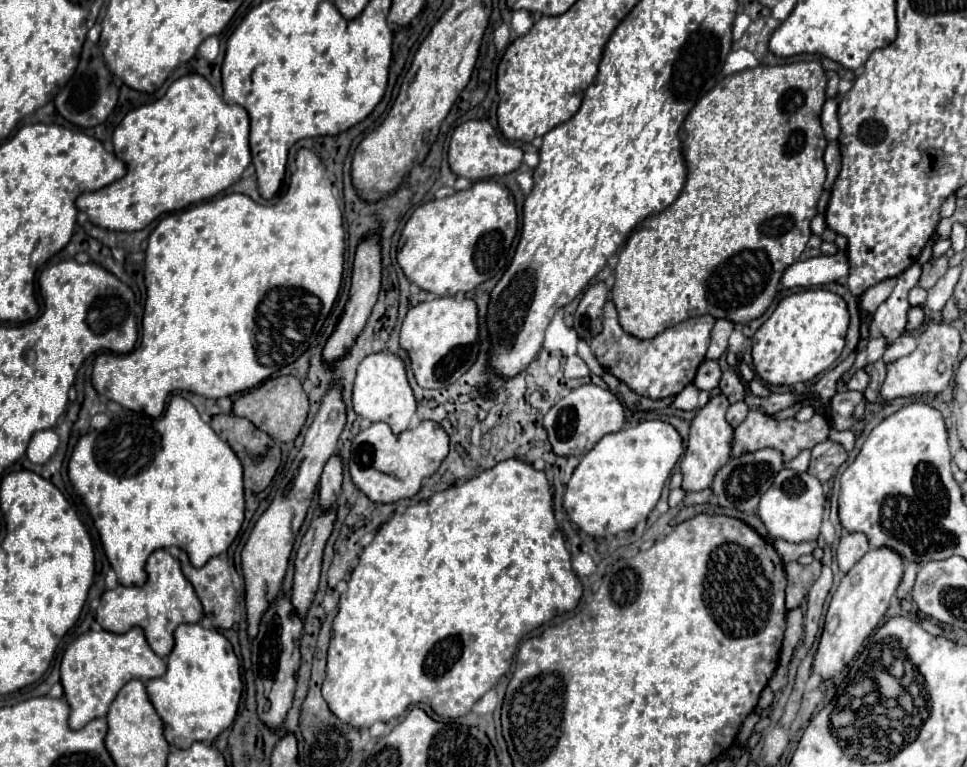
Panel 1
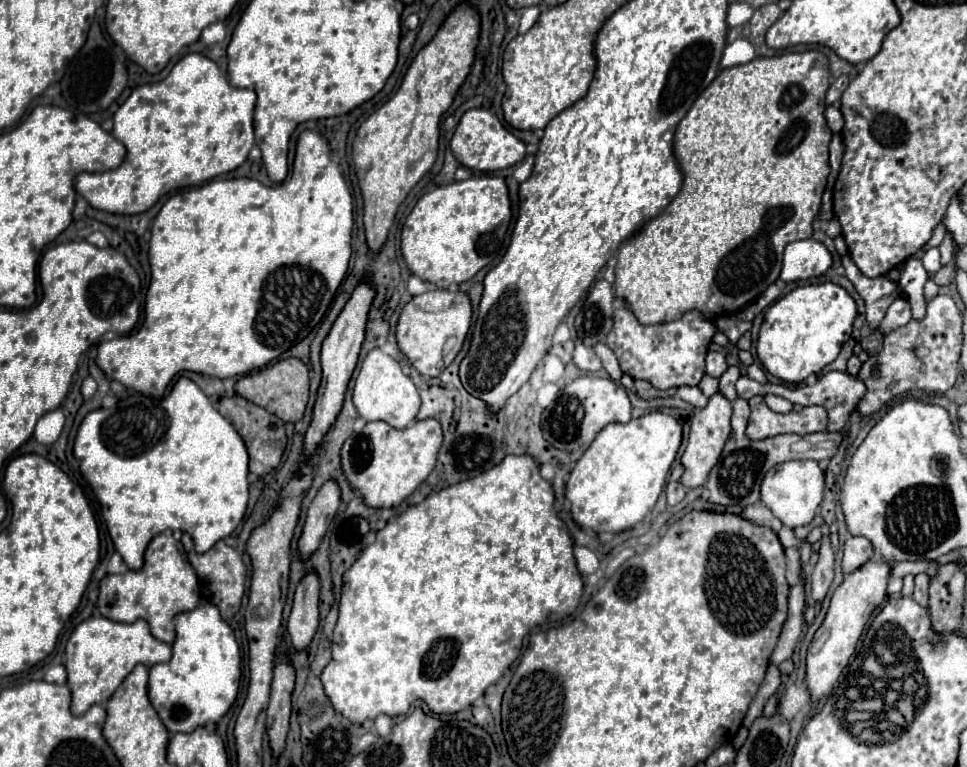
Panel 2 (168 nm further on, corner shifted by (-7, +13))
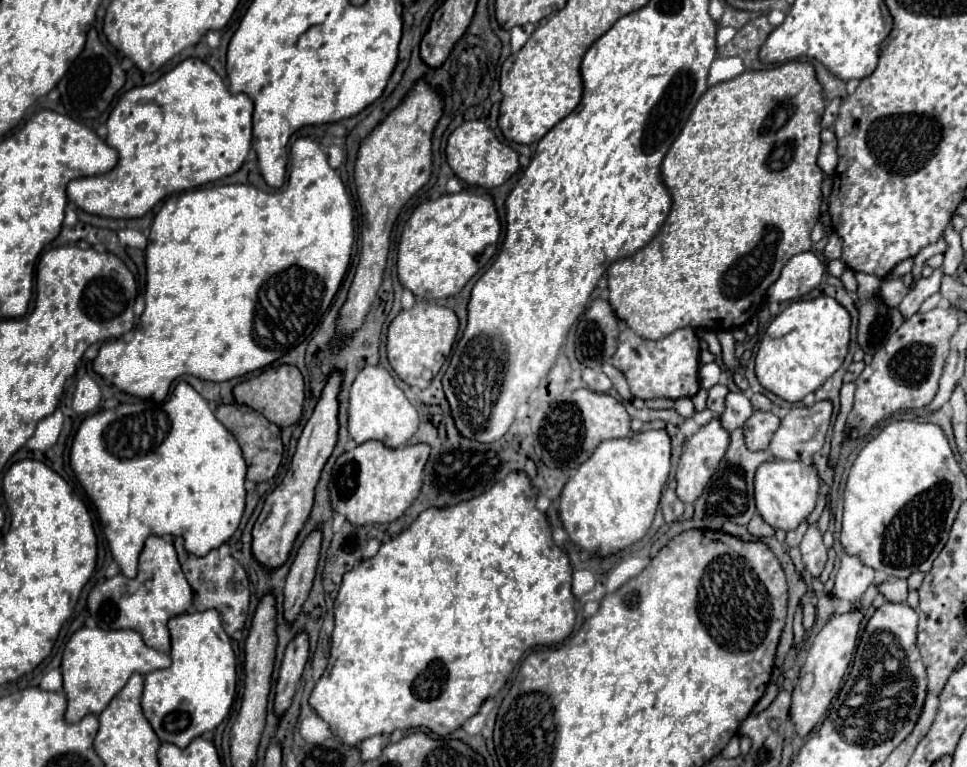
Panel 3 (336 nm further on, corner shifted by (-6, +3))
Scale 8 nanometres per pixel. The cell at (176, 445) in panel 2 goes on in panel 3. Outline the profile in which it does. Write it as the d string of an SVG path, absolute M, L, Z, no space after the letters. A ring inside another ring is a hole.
M181 381L171 397L165 403L153 403L153 401L135 401L135 403L123 403L117 405L115 409L105 409L99 413L93 413L89 417L83 419L83 423L79 425L75 439L73 439L73 447L71 447L71 469L77 475L79 483L85 490L85 493L94 505L101 525L103 525L103 533L107 537L109 549L113 559L119 563L121 573L129 579L133 579L137 575L137 557L143 549L143 543L149 535L173 535L173 537L183 537L185 539L185 549L193 555L207 555L207 551L217 549L219 545L223 545L239 527L239 521L245 511L246 490L243 483L246 480L247 464L243 457L239 443L235 441L235 437L215 419L213 411L209 409L209 403L185 381Z

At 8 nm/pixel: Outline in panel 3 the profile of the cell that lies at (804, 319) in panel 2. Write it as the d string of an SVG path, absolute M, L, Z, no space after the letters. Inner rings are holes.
M833 297L795 301L767 327L755 357L759 383L777 397L797 403L817 391L841 365L849 347L851 317Z

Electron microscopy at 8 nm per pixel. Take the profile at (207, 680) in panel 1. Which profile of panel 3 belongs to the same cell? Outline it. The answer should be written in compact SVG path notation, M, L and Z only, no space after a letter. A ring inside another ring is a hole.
M215 609L177 615L169 621L171 667L145 675L141 707L159 741L187 747L195 737L213 731L231 711L235 697L235 653Z

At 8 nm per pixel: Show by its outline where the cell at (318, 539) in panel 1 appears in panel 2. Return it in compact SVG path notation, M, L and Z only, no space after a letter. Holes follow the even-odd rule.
M314 571L306 573L296 587L292 613L288 619L288 637L294 649L306 649L318 629L318 595L320 579Z

